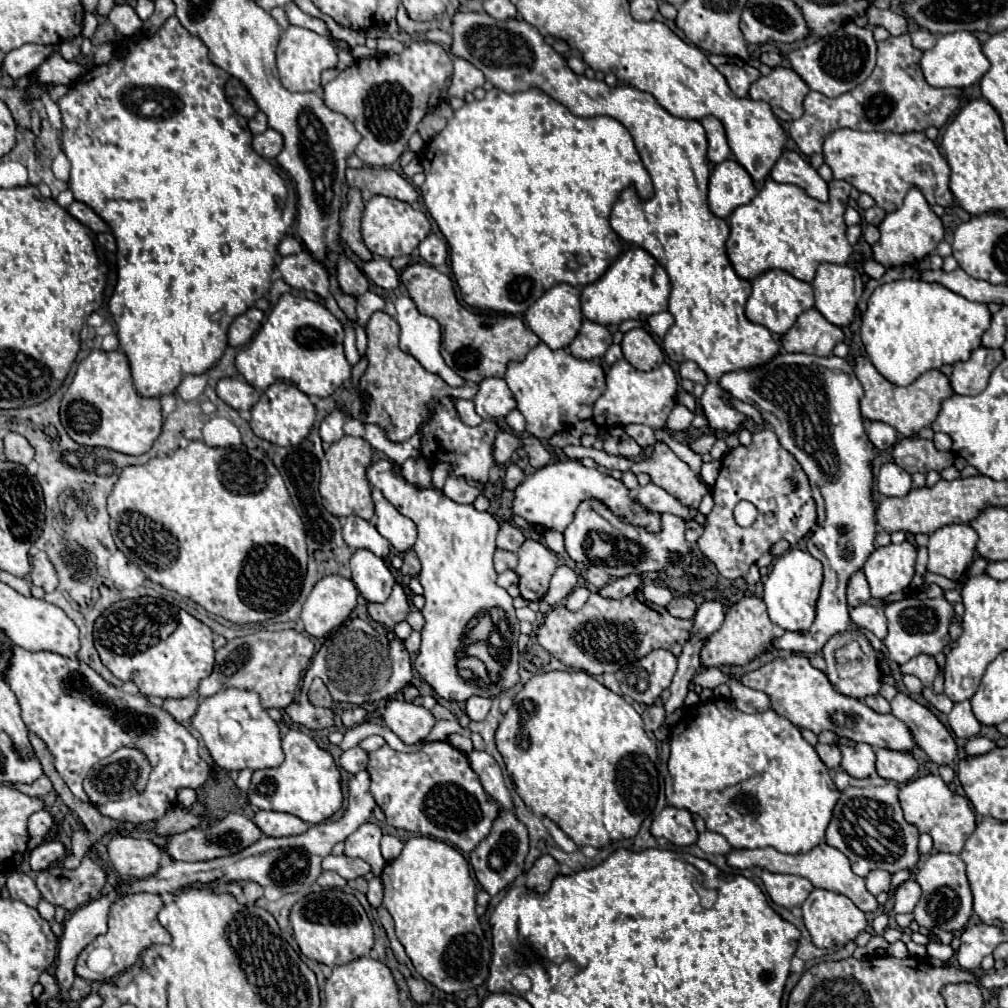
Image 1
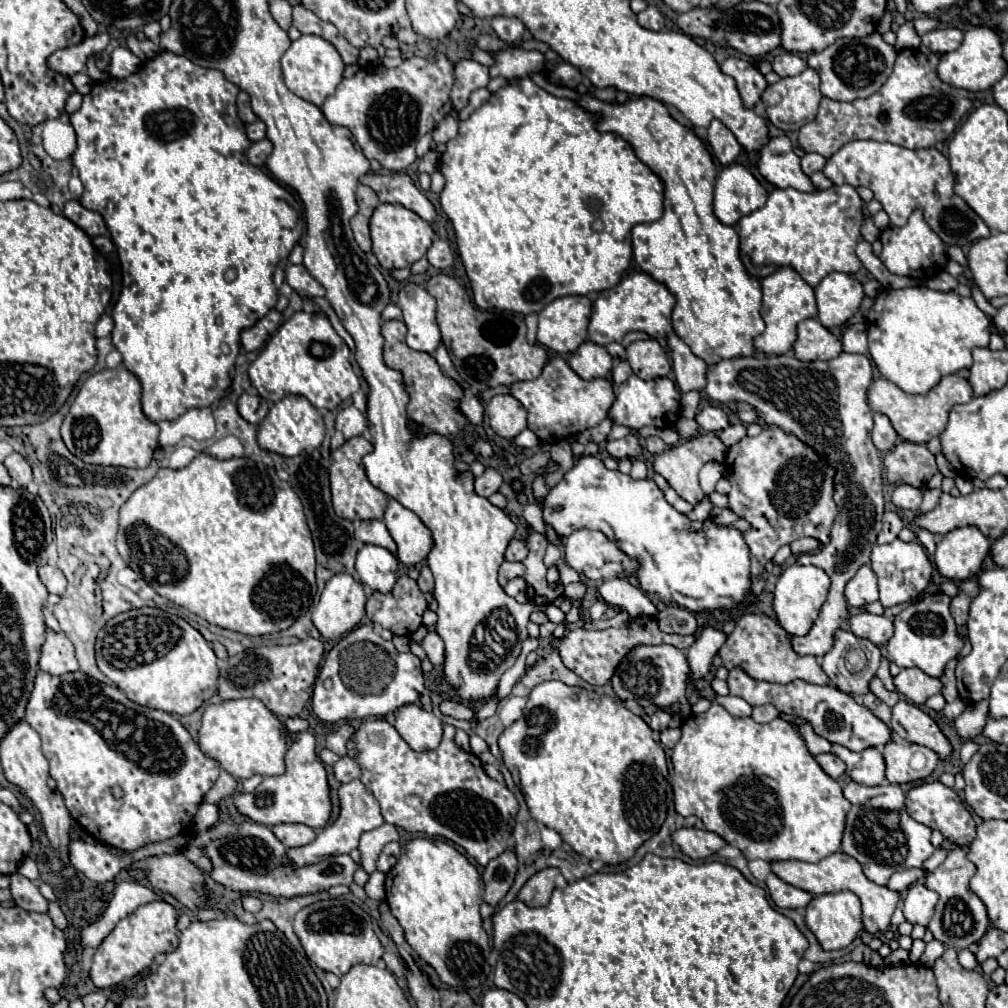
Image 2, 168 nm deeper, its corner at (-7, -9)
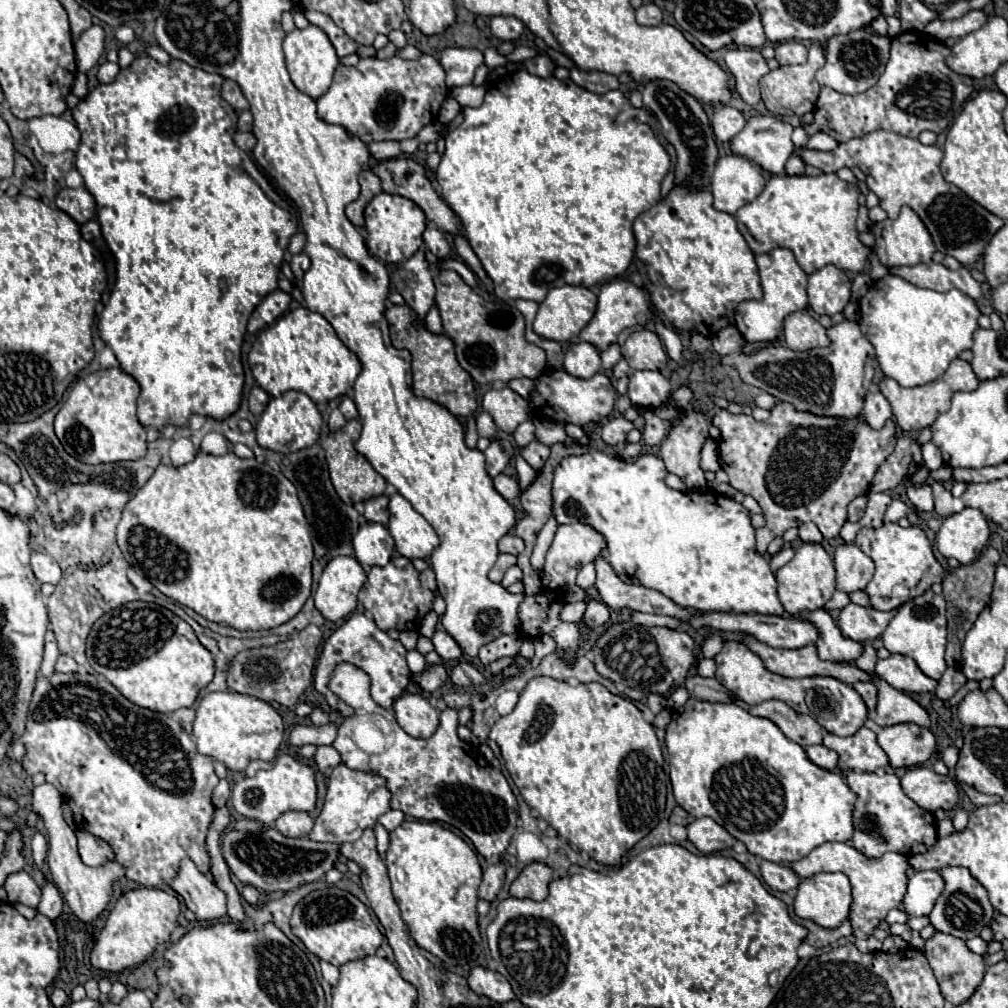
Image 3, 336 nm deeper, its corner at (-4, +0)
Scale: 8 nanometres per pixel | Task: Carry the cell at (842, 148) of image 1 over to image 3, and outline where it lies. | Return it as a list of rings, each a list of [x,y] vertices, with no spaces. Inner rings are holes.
[[[875,130],[861,138],[851,138],[849,142],[839,144],[831,152],[799,148],[795,148],[795,152],[805,160],[805,164],[811,164],[823,172],[861,168],[867,176],[869,190],[877,194],[881,208],[891,220],[899,216],[903,204],[911,206],[931,232],[937,250],[957,258],[961,264],[973,264],[983,254],[983,246],[989,242],[989,238],[1003,226],[1001,218],[987,212],[957,186],[943,180],[939,168],[943,152],[937,146],[923,146],[919,140],[887,130]]]

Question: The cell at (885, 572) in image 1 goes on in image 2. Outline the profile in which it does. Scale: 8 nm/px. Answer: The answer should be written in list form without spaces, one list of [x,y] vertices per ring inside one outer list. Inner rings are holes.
[[[894,539],[888,545],[874,545],[870,553],[870,567],[878,577],[878,591],[882,607],[894,607],[914,599],[932,579],[932,563],[924,551],[924,547],[916,541],[900,541]]]

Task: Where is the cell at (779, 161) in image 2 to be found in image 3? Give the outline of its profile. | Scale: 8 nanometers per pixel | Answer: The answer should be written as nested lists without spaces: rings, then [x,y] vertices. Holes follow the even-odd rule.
[[[755,116],[731,140],[731,150],[759,164],[763,170],[783,176],[785,164],[795,146],[791,142],[791,124],[775,116]]]

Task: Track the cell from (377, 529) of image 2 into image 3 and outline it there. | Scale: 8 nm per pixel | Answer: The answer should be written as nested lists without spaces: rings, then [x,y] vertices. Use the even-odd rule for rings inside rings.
[[[387,496],[371,498],[365,502],[365,518],[367,522],[375,524],[389,524],[389,510],[387,510]]]

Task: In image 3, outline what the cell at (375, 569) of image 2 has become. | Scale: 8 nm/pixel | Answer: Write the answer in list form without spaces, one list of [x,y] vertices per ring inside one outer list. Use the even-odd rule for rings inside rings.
[[[363,524],[353,538],[355,558],[361,566],[385,566],[391,560],[395,542],[385,526],[381,524]]]

